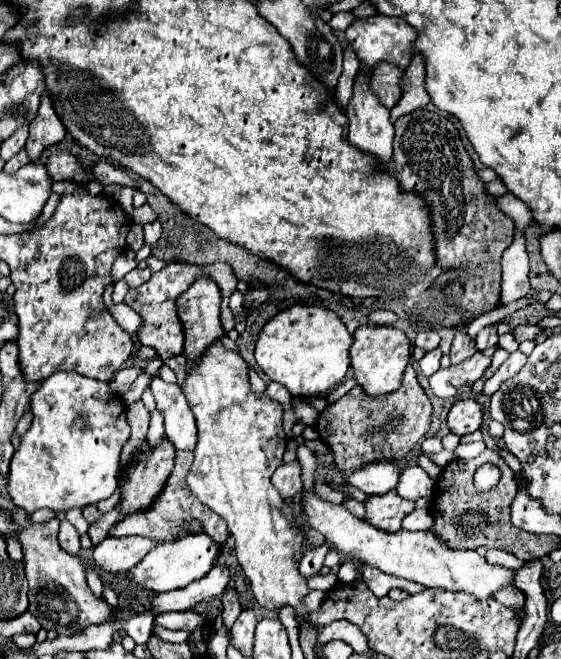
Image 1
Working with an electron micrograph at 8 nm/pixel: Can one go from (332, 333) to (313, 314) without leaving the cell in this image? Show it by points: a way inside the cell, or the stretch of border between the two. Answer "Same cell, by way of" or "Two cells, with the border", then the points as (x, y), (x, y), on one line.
Same cell, by way of (321, 324)

